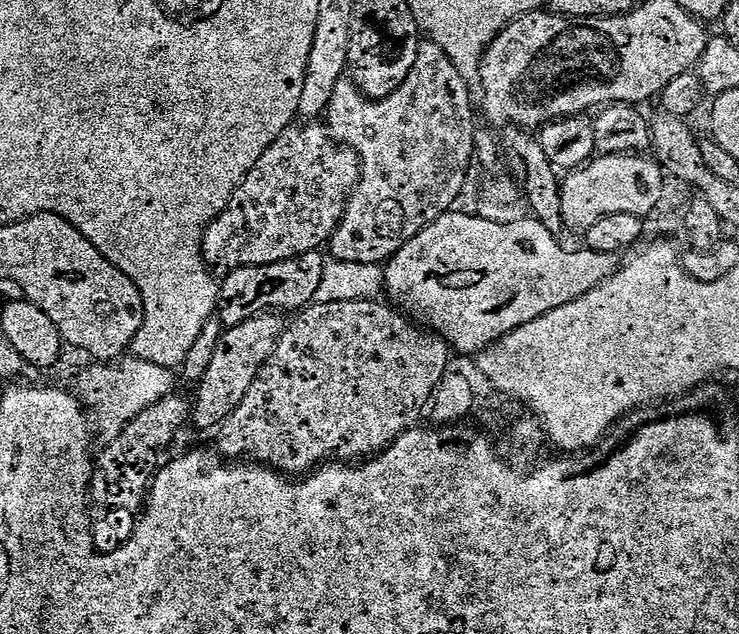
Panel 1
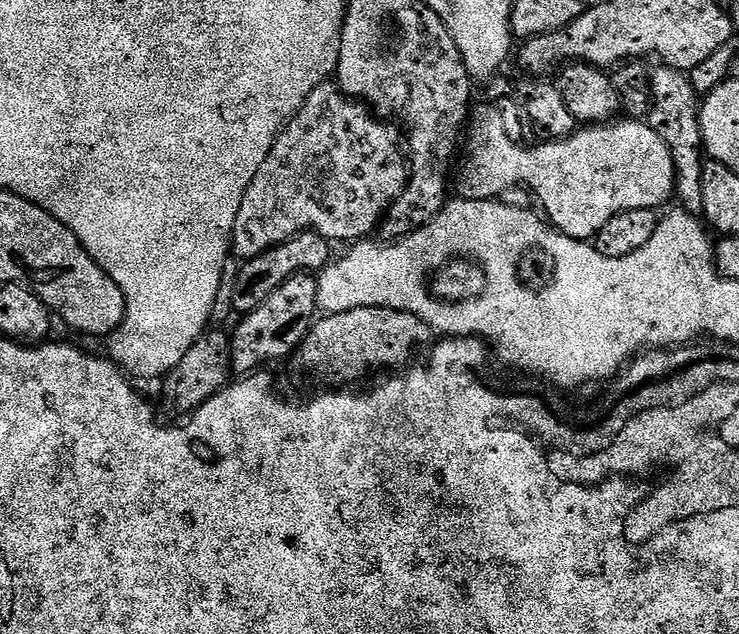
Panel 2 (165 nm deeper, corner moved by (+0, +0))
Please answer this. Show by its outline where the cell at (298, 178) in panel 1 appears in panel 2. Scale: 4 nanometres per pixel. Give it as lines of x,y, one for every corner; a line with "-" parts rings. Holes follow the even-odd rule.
336,83
319,84
277,140
272,141
266,162
254,174
242,206
238,206
238,218
234,218
231,251
235,255
237,252
241,261
252,260
299,232
316,232
329,242
359,242
371,237
388,205
407,187
408,169
402,132
395,123
382,122
368,105
351,100

